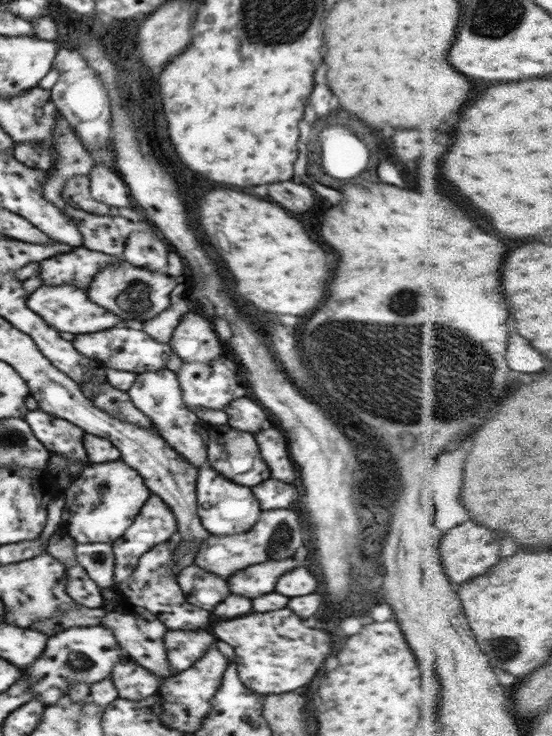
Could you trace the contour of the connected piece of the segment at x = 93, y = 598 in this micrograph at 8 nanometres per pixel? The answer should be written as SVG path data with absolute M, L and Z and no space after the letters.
M79 563L66 565L66 592L70 598L74 598L74 602L86 606L86 608L98 608L102 606L102 594L98 590L98 586L94 584L85 568Z

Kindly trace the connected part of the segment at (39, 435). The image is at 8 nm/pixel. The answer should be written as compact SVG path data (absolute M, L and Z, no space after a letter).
M40 408L29 410L22 418L29 424L34 437L46 450L66 456L72 462L88 464L88 456L82 446L82 436L85 433L78 430L79 426Z

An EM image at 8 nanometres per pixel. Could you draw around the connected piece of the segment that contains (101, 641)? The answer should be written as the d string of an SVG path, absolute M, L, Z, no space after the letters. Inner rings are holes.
M90 626L90 628L68 628L48 638L48 646L40 660L30 664L26 668L26 674L30 674L30 690L34 698L42 702L44 706L50 706L60 700L60 696L68 695L68 686L75 682L94 684L108 678L113 666L120 660L124 650L118 644L112 630L106 626ZM70 654L76 658L76 654L82 656L82 660L70 660Z

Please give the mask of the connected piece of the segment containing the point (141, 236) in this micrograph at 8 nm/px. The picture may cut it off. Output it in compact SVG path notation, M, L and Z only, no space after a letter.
M136 230L130 233L130 238L124 246L124 260L132 266L142 266L146 270L154 270L158 274L166 274L166 254L168 246L160 242L152 232Z

